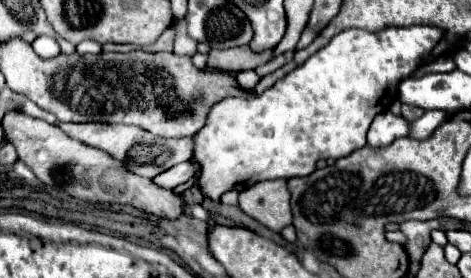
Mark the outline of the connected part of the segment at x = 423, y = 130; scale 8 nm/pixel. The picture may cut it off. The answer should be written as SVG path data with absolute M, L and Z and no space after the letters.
M428 110L428 112L424 112L418 120L412 122L410 136L412 138L420 138L420 140L428 138L436 130L436 124L442 124L446 120L446 116L448 114L440 112L440 110Z

